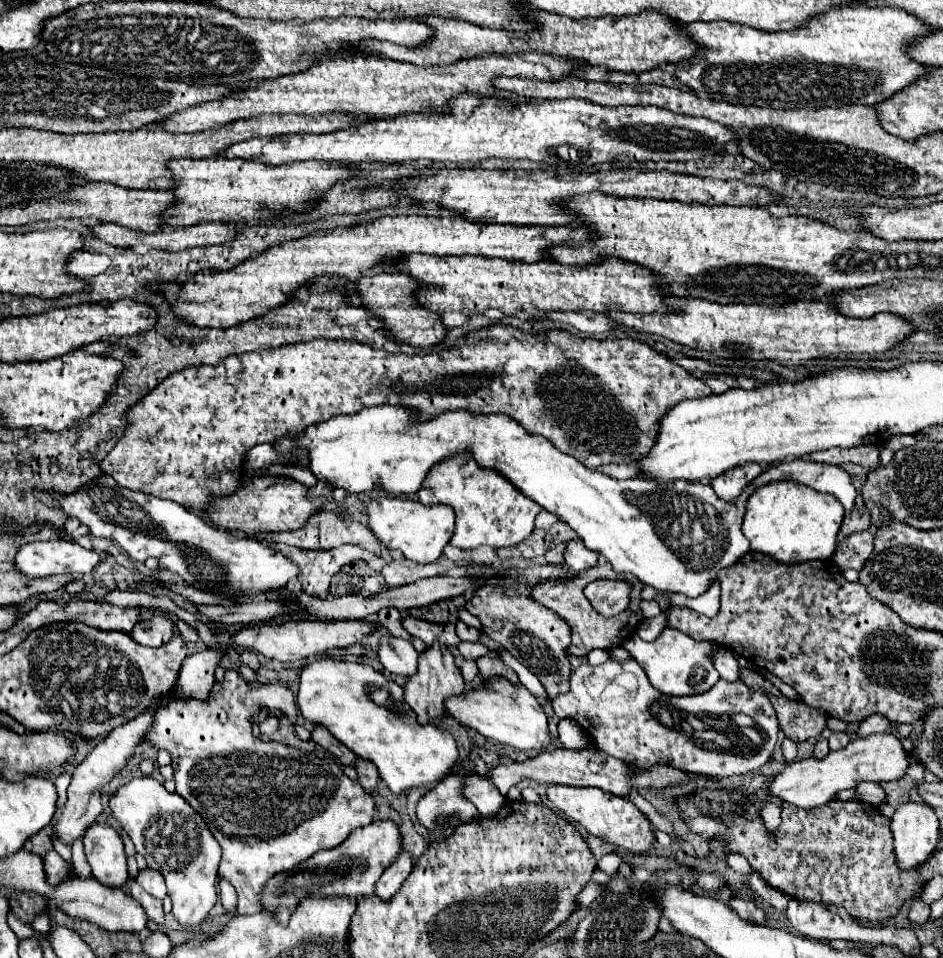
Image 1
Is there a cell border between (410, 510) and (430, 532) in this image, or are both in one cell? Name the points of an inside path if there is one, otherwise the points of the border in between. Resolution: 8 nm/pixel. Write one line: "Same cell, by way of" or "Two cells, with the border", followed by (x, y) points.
Same cell, by way of (421, 515)

